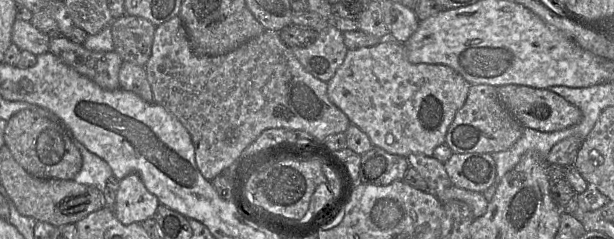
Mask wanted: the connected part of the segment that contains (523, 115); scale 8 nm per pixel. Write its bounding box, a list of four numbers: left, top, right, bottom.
[497,84,582,132]

